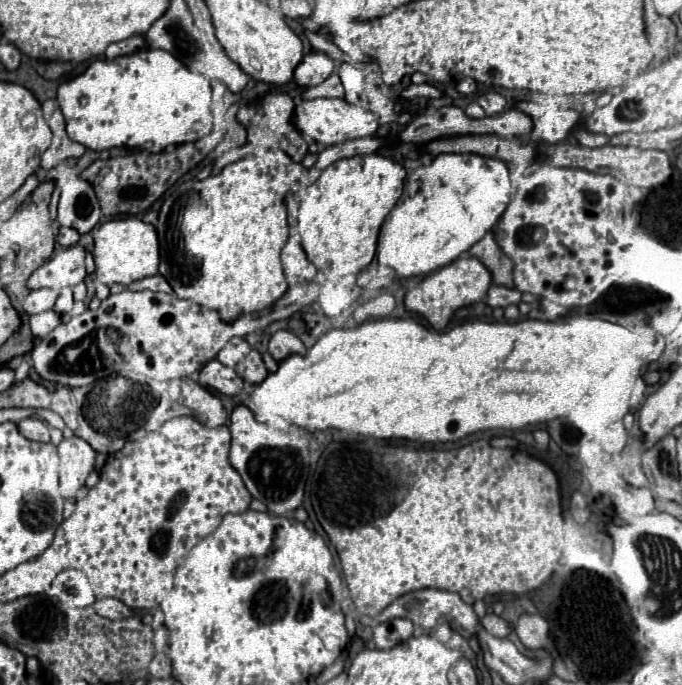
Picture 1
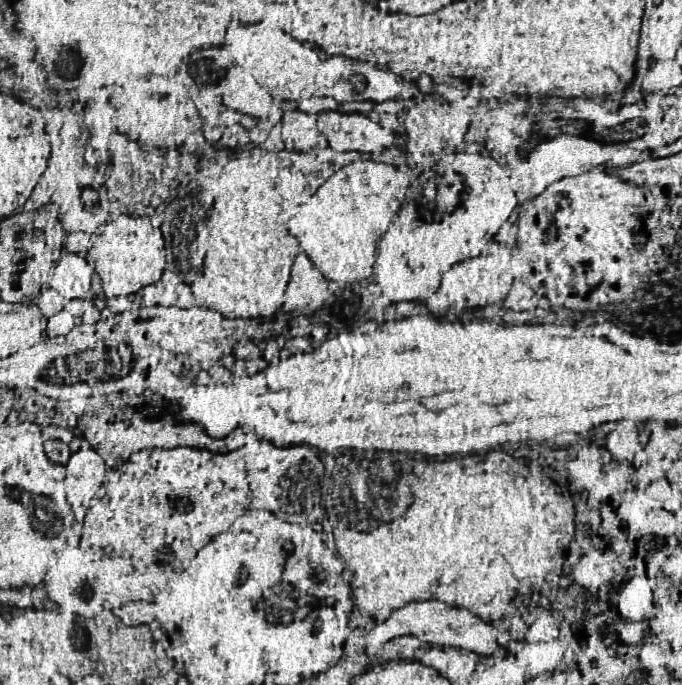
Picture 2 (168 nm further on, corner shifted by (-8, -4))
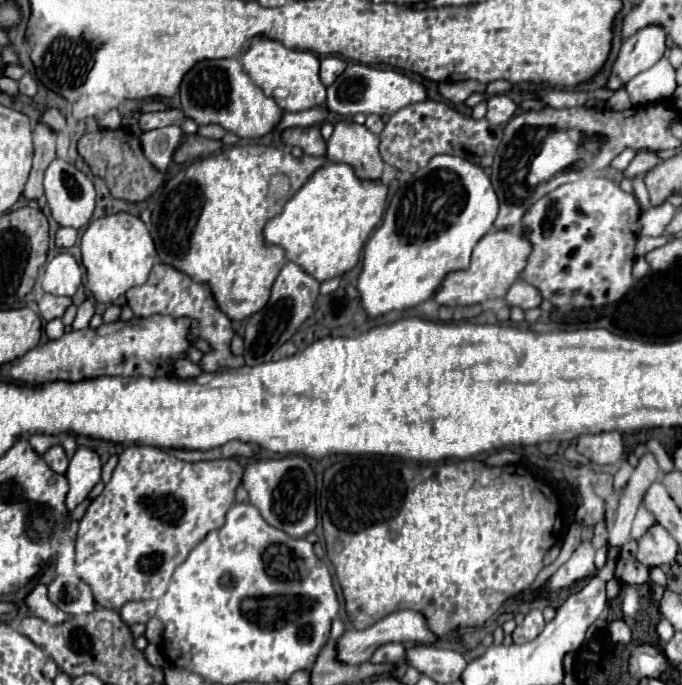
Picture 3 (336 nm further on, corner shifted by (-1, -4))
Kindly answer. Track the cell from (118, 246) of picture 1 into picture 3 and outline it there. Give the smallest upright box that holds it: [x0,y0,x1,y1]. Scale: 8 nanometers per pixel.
[80,212,156,304]

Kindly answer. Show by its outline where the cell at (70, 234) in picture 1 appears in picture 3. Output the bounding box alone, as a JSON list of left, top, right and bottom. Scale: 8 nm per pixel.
[56,228,78,248]

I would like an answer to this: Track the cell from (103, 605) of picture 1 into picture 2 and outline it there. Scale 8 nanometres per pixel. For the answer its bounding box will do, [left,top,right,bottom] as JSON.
[115,602,157,626]

